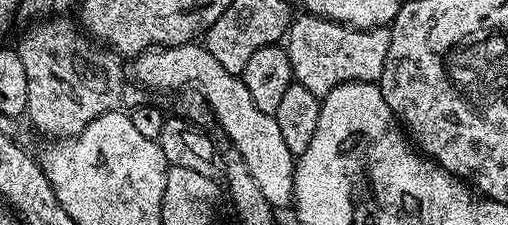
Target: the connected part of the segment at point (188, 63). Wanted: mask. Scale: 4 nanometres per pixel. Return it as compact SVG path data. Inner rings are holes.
M196 41L177 47L153 47L151 51L135 56L133 63L136 64L130 67L131 74L134 79L136 74L135 82L144 89L153 87L156 91L176 91L193 79L200 86L199 94L208 104L209 112L214 119L216 115L225 137L232 142L229 144L240 154L246 169L250 169L250 177L254 177L258 189L262 189L262 197L270 201L273 209L292 203L297 156L292 155L286 146L275 115L262 113L262 109L254 105L241 76L222 69L222 64L208 52L207 47Z

